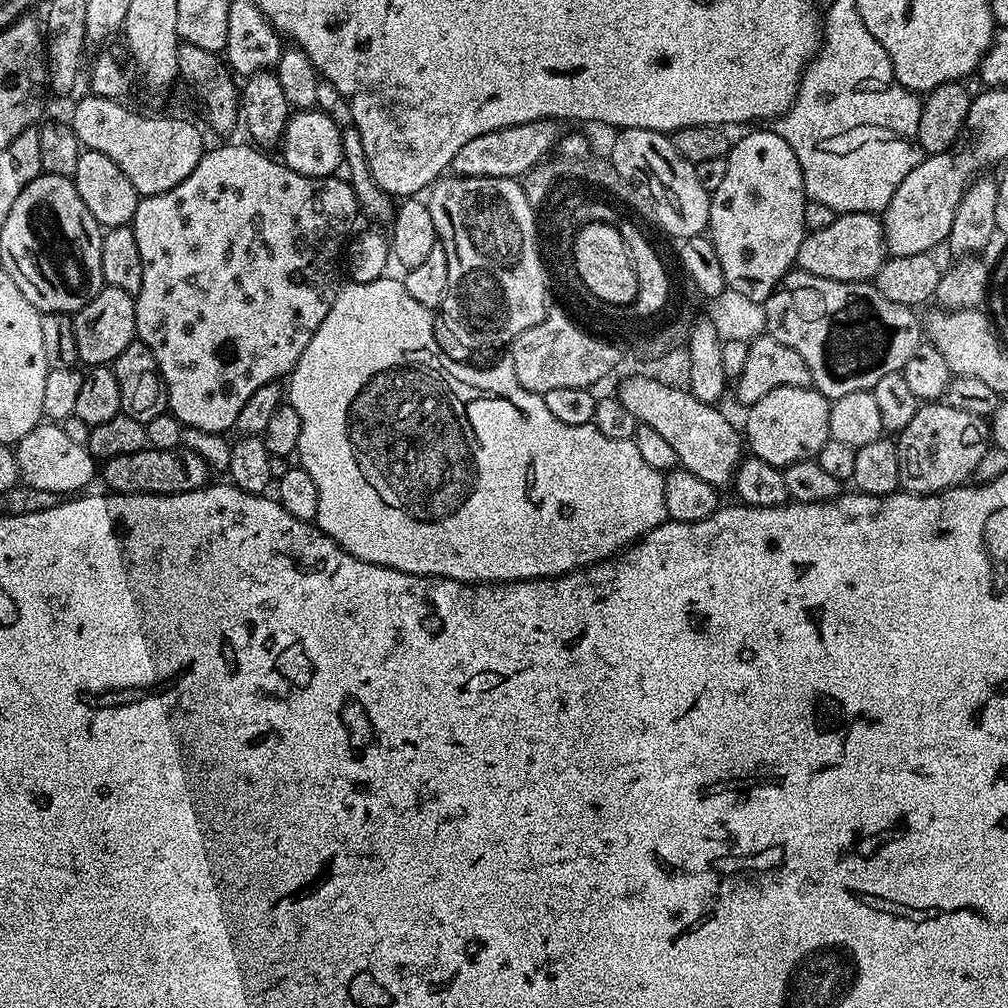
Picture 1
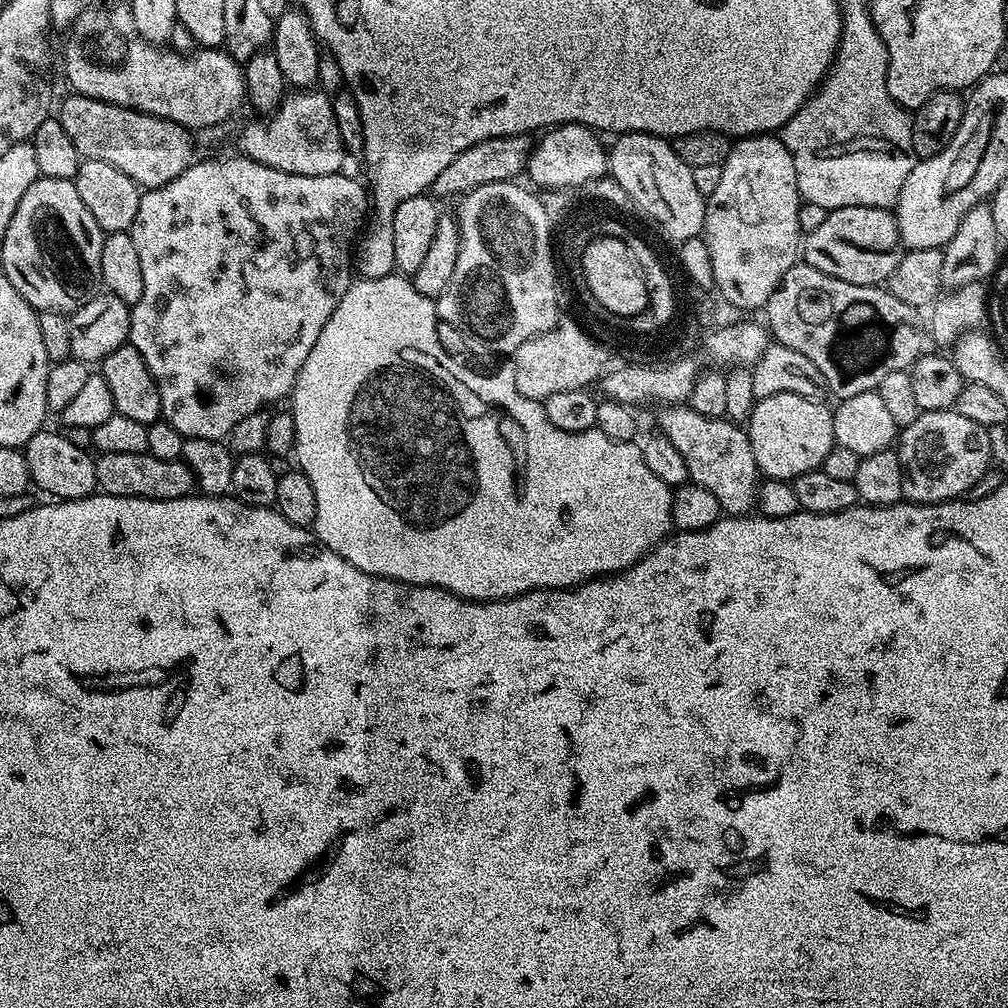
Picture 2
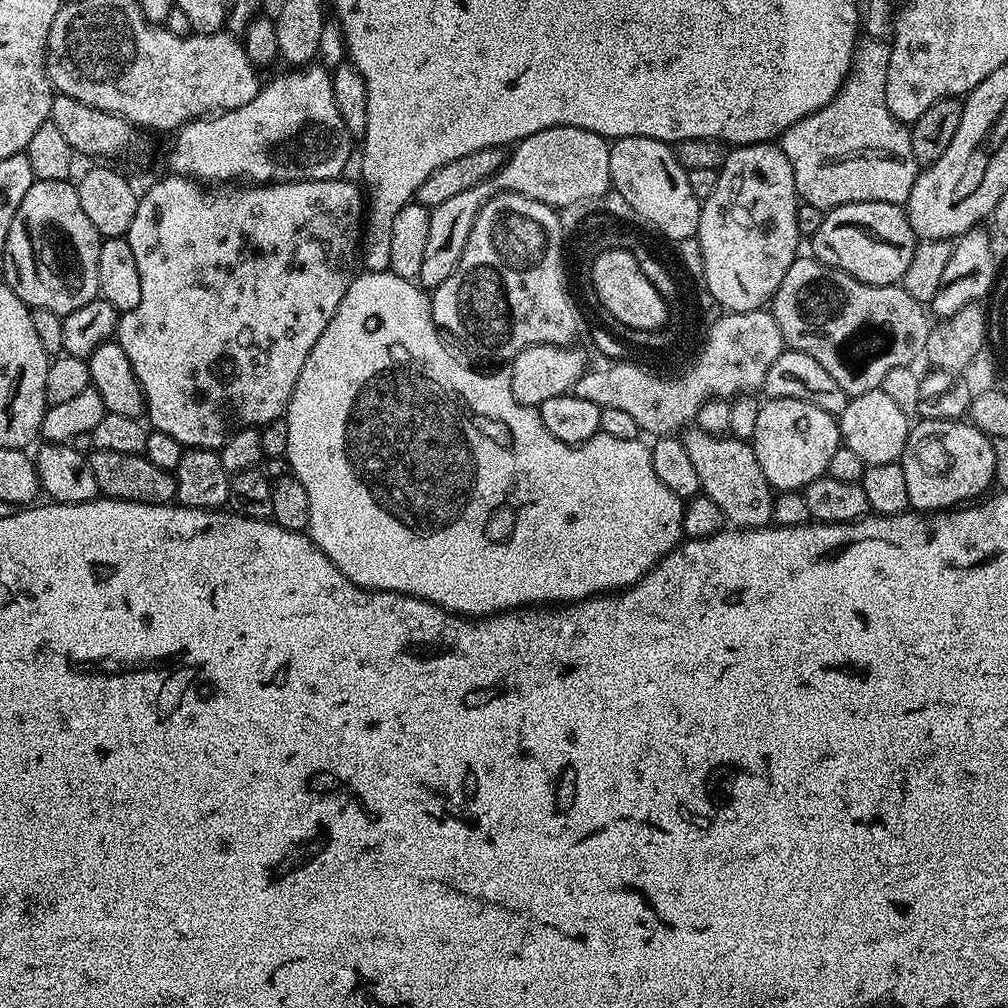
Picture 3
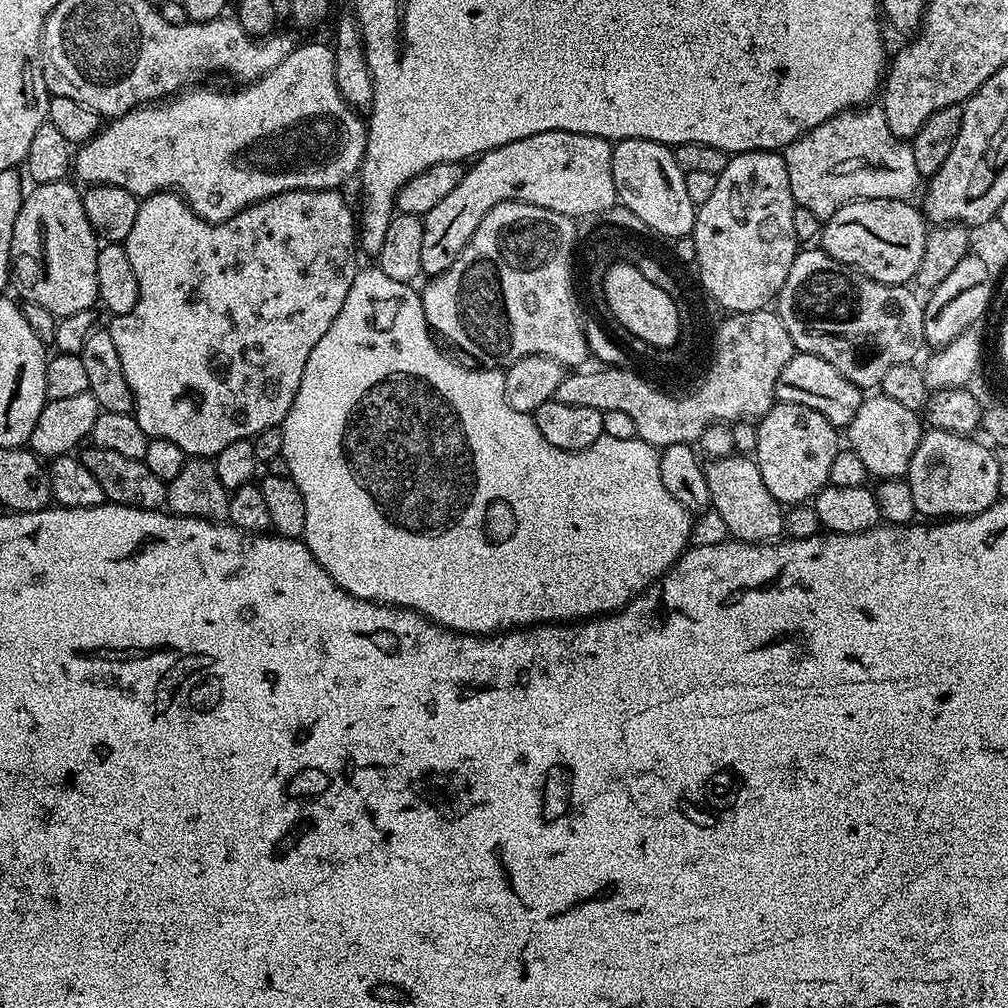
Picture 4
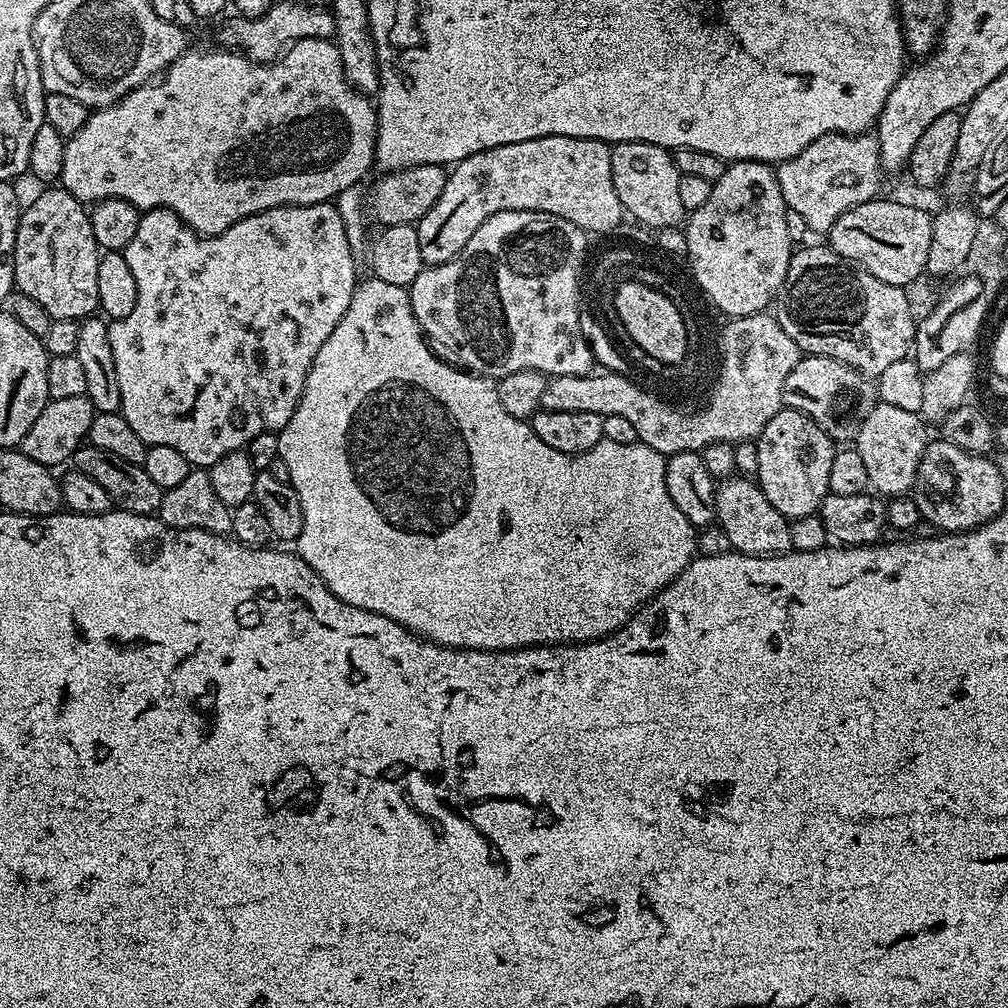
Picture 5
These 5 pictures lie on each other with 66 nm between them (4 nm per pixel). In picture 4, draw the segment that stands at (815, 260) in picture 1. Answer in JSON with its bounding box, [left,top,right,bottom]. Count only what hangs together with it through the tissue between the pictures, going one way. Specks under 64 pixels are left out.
[818,200,928,285]

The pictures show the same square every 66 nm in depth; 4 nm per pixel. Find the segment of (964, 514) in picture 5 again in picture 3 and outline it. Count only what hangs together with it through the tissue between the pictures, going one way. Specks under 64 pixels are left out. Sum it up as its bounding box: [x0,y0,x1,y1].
[898,419,996,514]

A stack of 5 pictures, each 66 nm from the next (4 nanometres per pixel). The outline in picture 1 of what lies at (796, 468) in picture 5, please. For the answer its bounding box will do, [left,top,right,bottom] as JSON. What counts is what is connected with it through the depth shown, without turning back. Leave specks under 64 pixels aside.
[742,386,831,470]

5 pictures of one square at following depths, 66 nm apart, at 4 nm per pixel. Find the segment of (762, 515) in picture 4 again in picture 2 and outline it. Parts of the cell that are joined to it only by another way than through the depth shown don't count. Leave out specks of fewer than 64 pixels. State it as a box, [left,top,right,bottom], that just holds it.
[659,403,758,516]

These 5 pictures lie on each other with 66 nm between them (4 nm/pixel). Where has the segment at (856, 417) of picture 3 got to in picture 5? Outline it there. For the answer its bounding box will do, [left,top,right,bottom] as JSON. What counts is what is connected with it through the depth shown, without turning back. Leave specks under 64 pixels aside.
[854,403,930,497]

